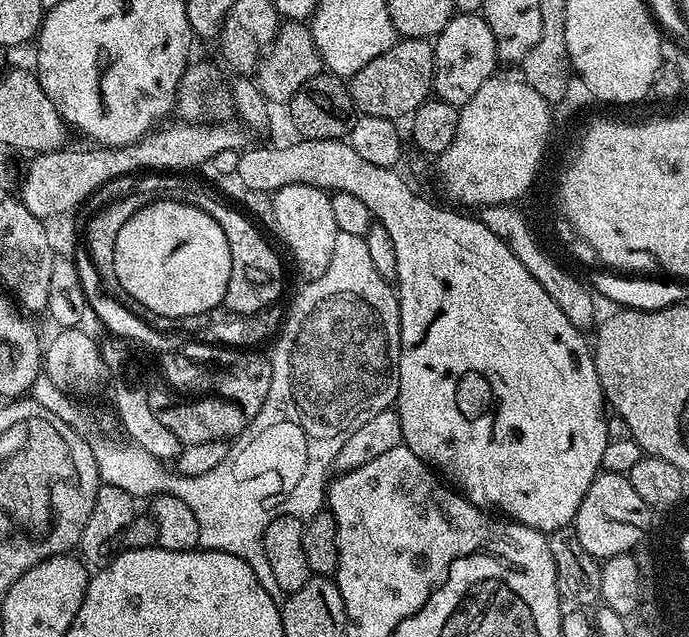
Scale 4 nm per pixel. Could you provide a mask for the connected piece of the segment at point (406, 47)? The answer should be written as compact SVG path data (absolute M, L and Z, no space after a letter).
M397 39L386 54L378 54L374 62L366 62L362 70L350 77L348 92L352 95L352 107L361 116L386 118L399 121L400 116L411 117L413 112L429 99L434 74L434 47L427 39Z

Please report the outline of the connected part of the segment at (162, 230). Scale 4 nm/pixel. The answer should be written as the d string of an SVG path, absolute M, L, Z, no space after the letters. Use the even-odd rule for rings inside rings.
M156 200L153 204L148 204L145 208L137 207L129 221L118 230L117 241L114 244L114 271L121 282L121 290L125 297L133 305L141 304L148 312L153 312L156 316L173 316L180 320L183 316L200 316L203 312L208 312L211 308L220 308L224 303L224 295L227 292L227 283L230 281L230 249L227 246L226 235L215 222L214 218L207 212L200 209L196 203L184 200Z

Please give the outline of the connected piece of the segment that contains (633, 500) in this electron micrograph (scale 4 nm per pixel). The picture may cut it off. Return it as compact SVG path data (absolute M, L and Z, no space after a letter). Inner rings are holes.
M601 471L594 478L590 490L586 490L586 498L582 498L578 506L574 527L578 542L582 542L586 552L603 562L611 556L632 552L635 544L643 538L644 531L651 526L652 516L646 502L642 502L634 486L630 486L627 476Z

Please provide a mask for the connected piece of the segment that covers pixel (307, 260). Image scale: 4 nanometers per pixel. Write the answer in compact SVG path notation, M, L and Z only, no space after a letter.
M295 184L282 186L271 200L272 212L276 215L276 228L285 246L292 251L297 270L304 275L305 281L322 278L322 274L326 274L326 266L330 266L330 254L334 254L337 233L331 195L322 188Z

